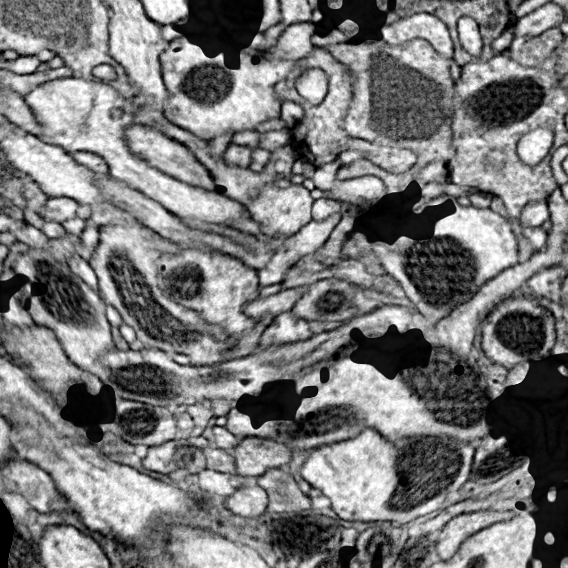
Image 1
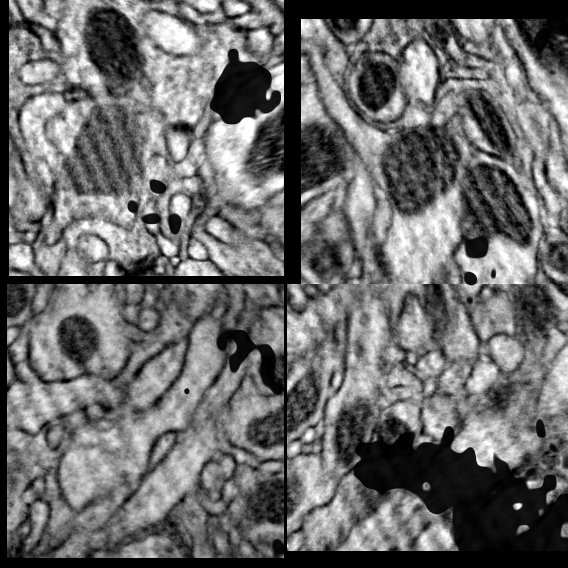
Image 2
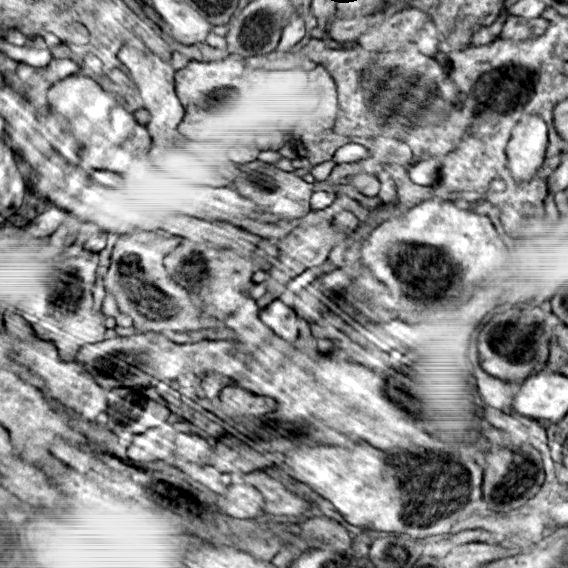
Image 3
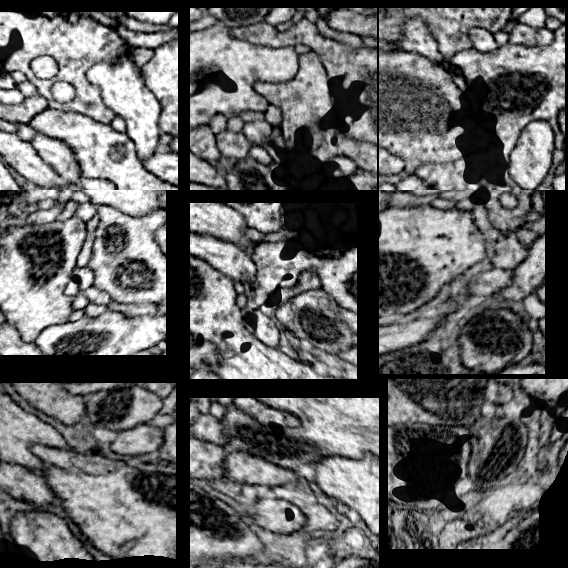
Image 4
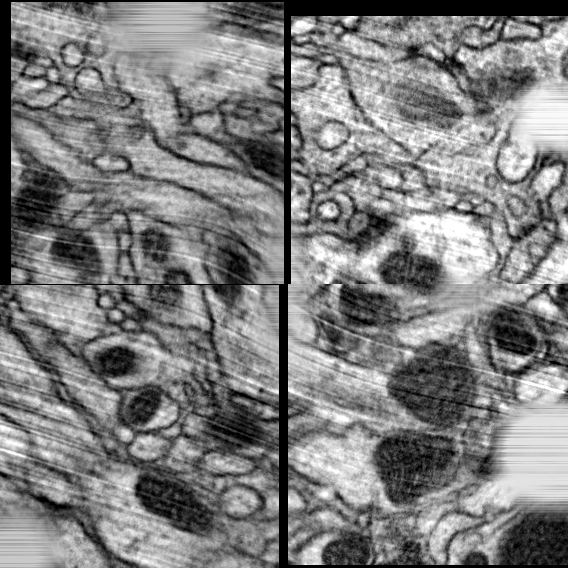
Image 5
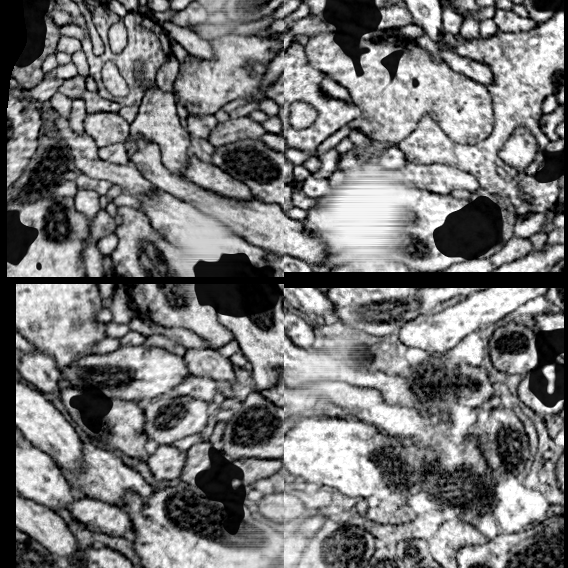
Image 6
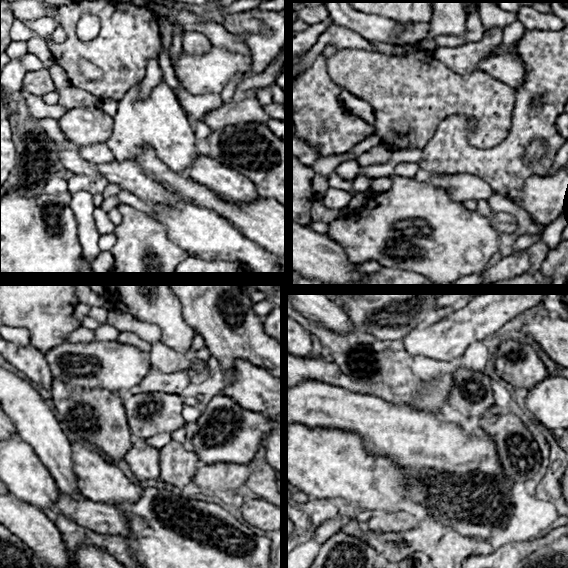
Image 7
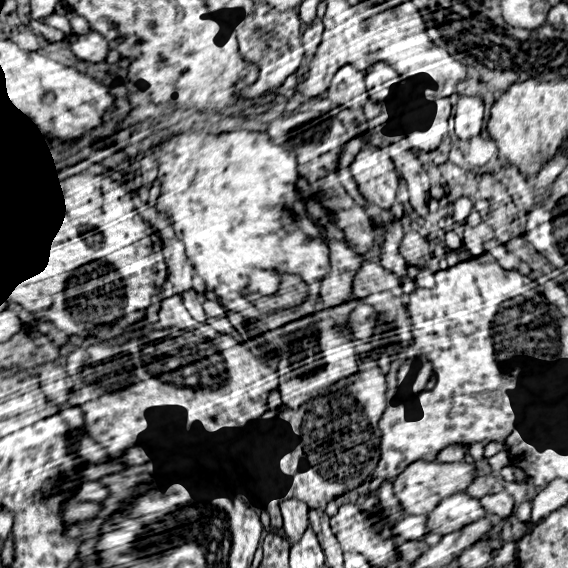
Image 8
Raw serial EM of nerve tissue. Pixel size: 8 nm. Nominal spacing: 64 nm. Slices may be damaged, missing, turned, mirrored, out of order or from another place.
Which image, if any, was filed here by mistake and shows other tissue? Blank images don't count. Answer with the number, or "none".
8

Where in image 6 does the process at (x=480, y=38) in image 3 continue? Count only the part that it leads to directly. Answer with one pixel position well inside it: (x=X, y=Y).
(x=452, y=22)

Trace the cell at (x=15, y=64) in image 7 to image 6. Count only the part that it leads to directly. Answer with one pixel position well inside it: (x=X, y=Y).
(x=45, y=91)

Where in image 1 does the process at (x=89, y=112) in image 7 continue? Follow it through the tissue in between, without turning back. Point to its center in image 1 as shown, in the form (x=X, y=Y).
(x=8, y=103)

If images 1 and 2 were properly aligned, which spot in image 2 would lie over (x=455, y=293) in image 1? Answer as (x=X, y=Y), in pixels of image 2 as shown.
(x=336, y=142)

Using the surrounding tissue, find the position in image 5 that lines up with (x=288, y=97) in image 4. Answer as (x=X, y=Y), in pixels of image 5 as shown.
(x=306, y=103)

